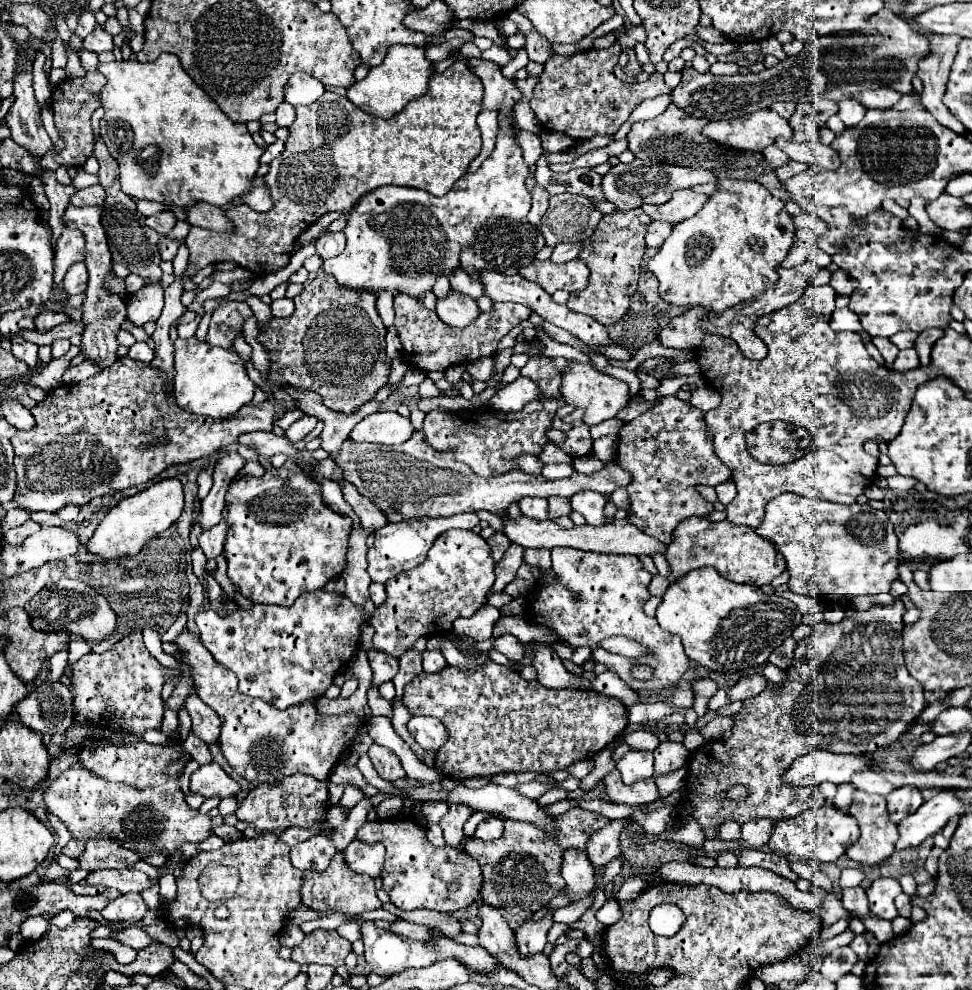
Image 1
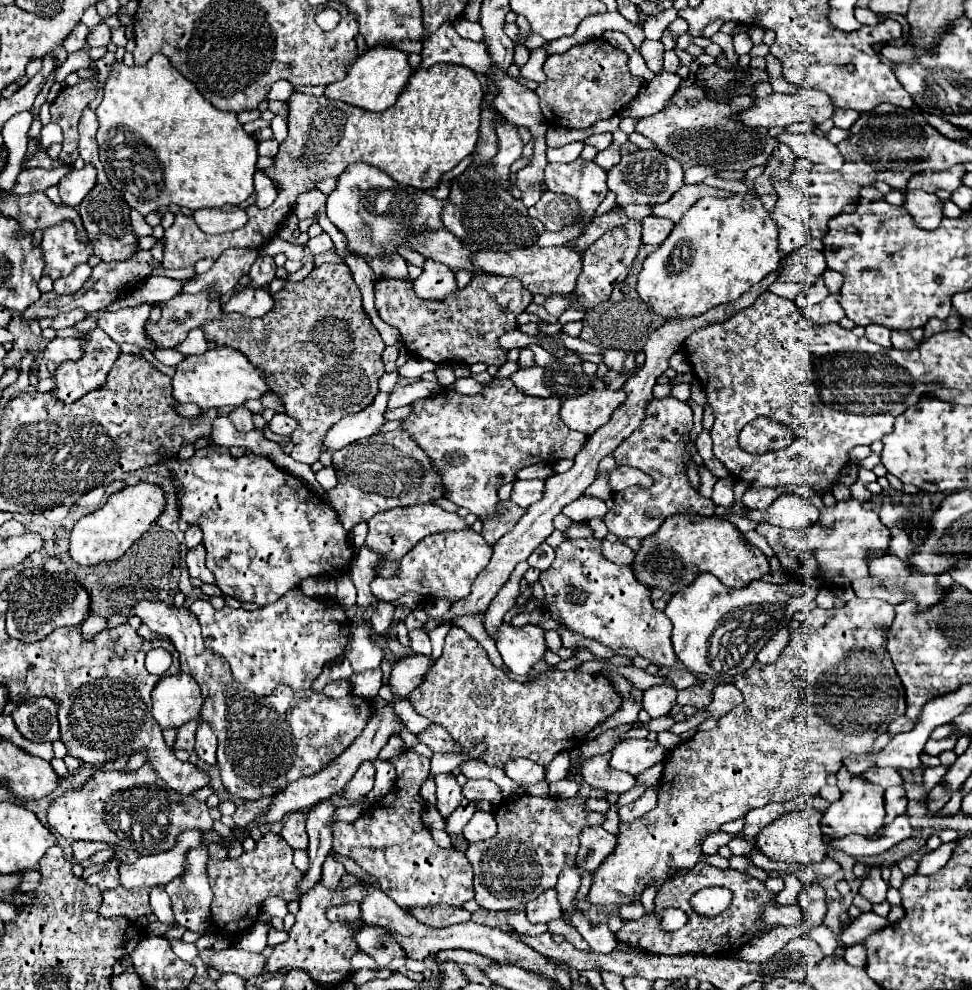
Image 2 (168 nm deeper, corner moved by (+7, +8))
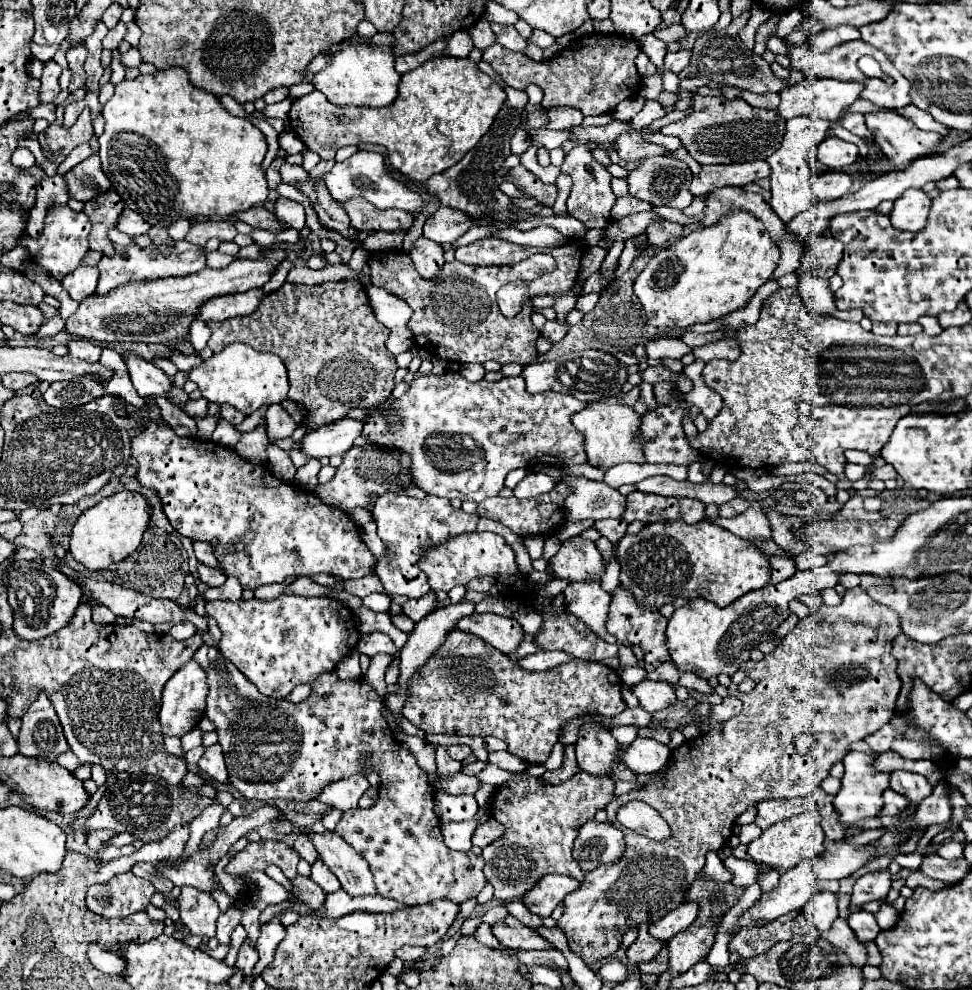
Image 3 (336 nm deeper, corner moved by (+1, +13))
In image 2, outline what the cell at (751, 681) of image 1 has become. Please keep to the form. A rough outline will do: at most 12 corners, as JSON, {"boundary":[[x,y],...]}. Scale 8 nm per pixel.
{"boundary":[[732,684],[712,690],[706,718],[720,718],[742,702]]}

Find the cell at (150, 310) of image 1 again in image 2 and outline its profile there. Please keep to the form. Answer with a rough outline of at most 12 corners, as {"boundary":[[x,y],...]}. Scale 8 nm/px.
{"boundary":[[152,306],[98,314],[98,326],[116,344],[154,352],[144,336]]}

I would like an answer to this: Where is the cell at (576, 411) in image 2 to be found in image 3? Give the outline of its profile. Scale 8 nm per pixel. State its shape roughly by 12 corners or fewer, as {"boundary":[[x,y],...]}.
{"boundary":[[608,401],[572,415],[590,465],[644,463],[640,415]]}

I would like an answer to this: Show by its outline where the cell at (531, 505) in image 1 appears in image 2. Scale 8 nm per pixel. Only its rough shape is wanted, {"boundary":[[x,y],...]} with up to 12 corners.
{"boundary":[[516,480],[512,502],[528,508],[544,494],[544,480]]}

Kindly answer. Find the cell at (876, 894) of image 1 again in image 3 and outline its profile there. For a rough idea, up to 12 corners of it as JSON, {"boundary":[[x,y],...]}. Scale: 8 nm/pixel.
{"boundary":[[888,871],[866,873],[854,883],[852,903],[884,899],[890,891]]}

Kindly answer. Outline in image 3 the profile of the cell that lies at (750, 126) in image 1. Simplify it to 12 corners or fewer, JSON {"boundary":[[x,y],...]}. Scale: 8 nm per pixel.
{"boundary":[[804,79],[780,93],[784,119],[836,121],[862,85]]}

